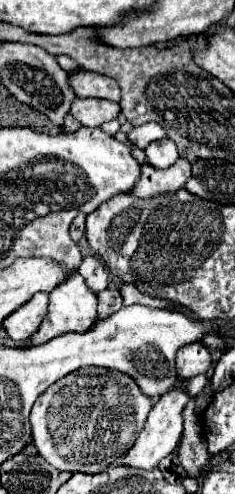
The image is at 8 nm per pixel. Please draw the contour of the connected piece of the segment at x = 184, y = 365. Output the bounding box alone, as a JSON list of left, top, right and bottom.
[177,344,211,378]

